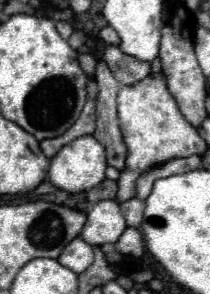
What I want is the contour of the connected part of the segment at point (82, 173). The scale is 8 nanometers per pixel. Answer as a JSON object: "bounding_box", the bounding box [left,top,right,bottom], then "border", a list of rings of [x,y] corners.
{"bounding_box":[48,136,106,194],"border":[[[82,136],[66,144],[48,168],[48,180],[70,194],[86,192],[104,180],[106,156],[94,136]]]}

